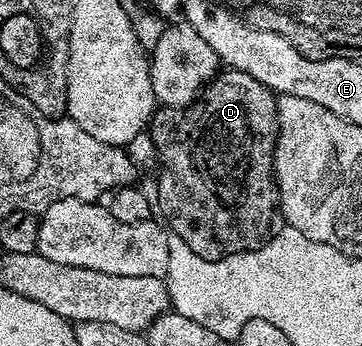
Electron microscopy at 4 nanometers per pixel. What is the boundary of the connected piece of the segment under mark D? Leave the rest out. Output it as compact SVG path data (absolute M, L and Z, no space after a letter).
M225 68L205 85L197 100L181 109L160 107L152 114L152 145L164 164L154 192L154 205L163 224L176 233L195 256L217 261L235 253L248 253L270 243L274 235L285 232L280 188L276 186L274 172L278 131L276 99L277 94L258 83L258 79L237 69Z

